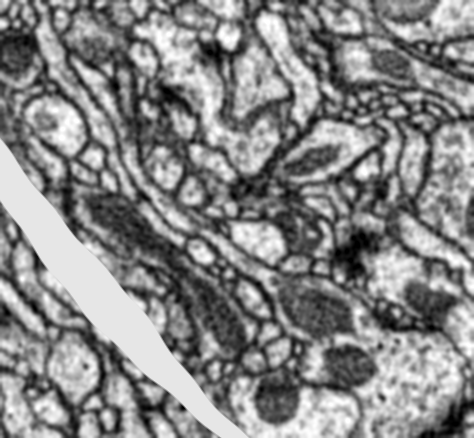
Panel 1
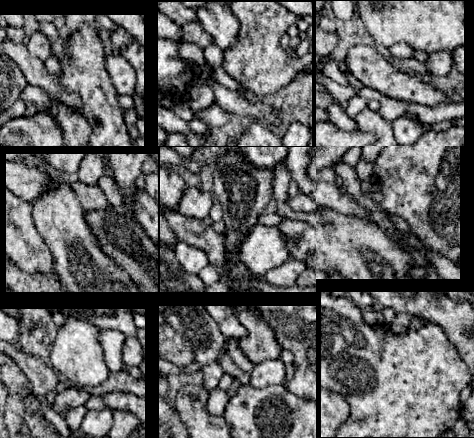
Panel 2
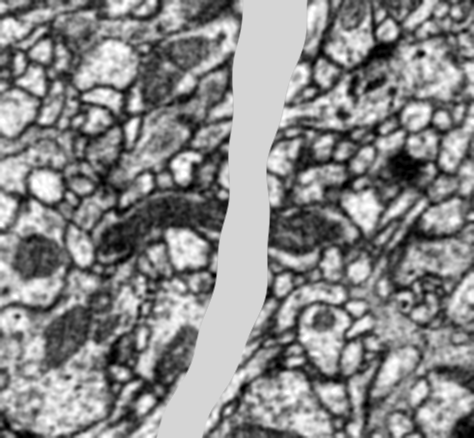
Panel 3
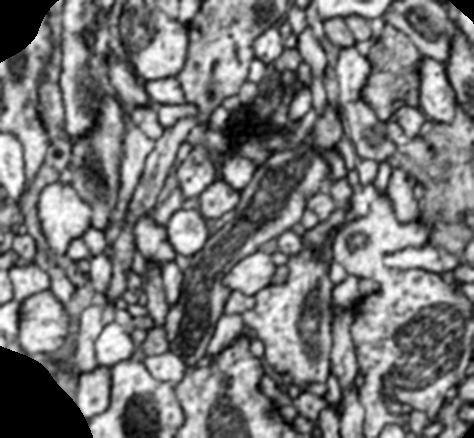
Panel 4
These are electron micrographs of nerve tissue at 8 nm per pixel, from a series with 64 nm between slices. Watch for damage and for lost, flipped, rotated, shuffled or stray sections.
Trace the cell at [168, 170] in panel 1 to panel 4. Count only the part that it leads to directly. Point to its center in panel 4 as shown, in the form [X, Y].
[196, 173]

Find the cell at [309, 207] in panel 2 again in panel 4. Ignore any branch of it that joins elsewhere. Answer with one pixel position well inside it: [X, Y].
[289, 244]

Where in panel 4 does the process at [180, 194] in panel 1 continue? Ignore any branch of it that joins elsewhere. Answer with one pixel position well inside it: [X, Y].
[219, 198]

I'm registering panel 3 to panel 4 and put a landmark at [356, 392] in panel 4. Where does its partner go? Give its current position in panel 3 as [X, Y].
[215, 418]

